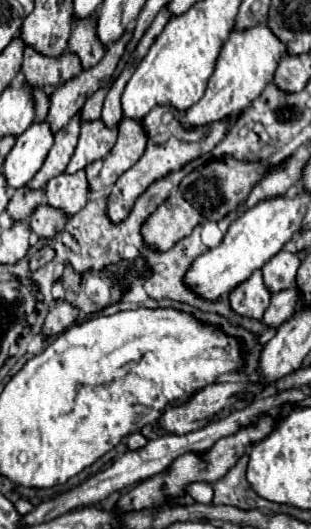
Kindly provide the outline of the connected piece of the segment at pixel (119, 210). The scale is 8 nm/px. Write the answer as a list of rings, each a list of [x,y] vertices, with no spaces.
[[[155,107],[153,111],[149,111],[145,119],[141,119],[141,127],[147,133],[147,149],[143,157],[129,171],[125,171],[113,185],[113,191],[107,199],[107,217],[111,219],[111,223],[121,223],[133,209],[139,195],[143,195],[149,185],[153,185],[155,181],[163,179],[173,171],[183,169],[189,161],[195,161],[201,155],[209,153],[227,133],[225,121],[187,131],[179,125],[179,111],[173,111],[173,107]]]

